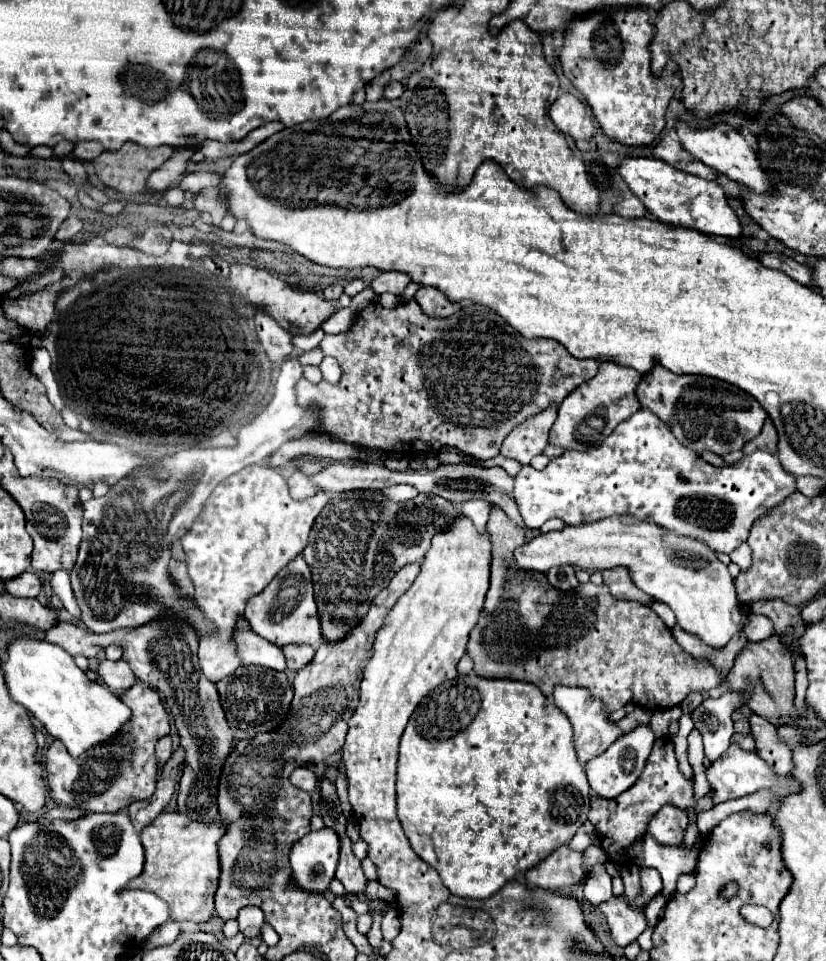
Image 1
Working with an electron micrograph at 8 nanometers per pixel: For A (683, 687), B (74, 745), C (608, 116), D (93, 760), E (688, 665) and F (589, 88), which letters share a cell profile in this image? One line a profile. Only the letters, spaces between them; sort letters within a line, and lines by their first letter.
A E
B
C F
D

